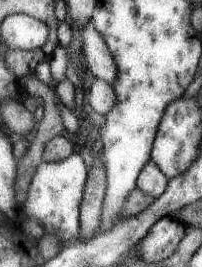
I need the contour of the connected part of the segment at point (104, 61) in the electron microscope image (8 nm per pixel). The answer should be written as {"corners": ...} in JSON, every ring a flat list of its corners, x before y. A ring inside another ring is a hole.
{"corners":[[91,20,83,29,83,55,86,58,87,72,92,80,102,80,114,85,118,77,118,68,113,54,107,48,102,36,93,28]]}

